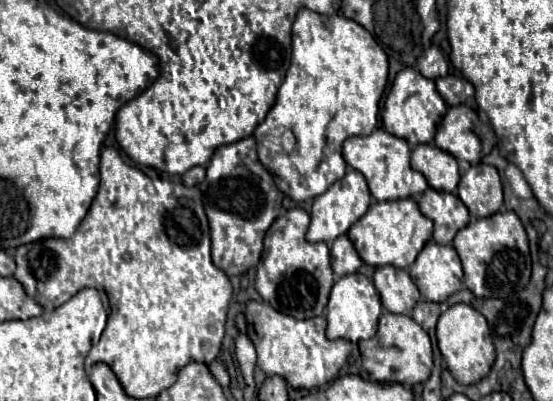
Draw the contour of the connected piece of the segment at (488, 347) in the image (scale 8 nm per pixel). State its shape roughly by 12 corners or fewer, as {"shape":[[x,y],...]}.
{"shape":[[456,303],[438,319],[448,371],[472,385],[496,359],[484,315]]}

